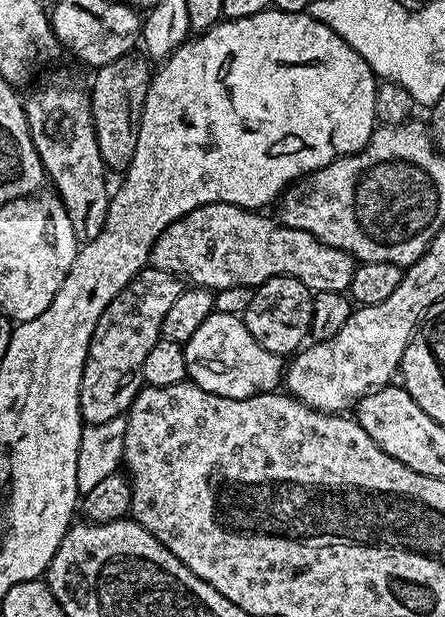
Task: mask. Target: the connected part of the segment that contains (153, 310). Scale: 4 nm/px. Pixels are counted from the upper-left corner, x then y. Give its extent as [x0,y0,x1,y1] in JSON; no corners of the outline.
[81,265,182,424]

